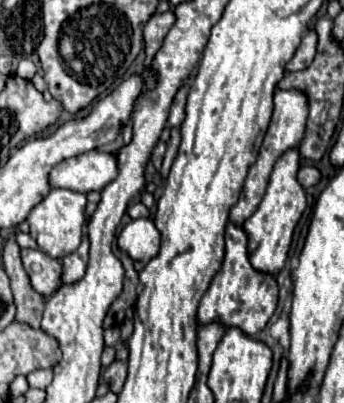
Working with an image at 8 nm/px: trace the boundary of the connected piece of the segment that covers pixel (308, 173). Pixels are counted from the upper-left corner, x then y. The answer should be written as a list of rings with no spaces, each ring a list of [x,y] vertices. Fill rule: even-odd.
[[[300,167],[298,181],[302,187],[312,187],[320,181],[320,171],[316,167]]]

